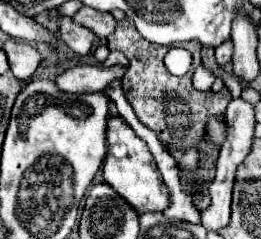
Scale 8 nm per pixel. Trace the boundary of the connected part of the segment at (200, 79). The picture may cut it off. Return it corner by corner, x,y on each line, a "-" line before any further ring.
198,66
198,68
194,70
194,76
192,76
192,86
194,86
196,90
206,92
206,90
210,90
212,82
214,82
214,74
212,74
210,70
206,70
204,66

